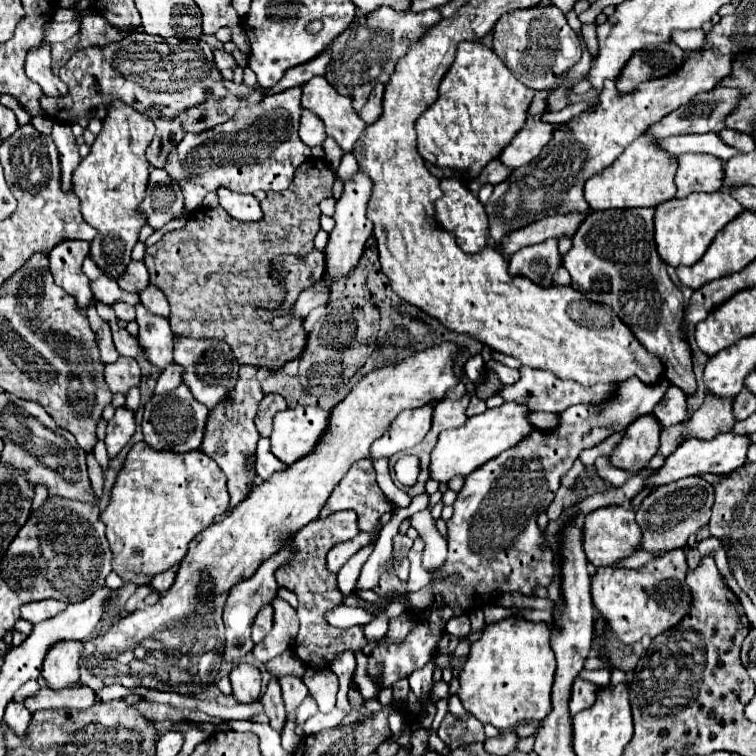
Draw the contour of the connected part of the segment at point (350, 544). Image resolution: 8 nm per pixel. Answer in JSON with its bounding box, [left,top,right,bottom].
[327,532,372,573]

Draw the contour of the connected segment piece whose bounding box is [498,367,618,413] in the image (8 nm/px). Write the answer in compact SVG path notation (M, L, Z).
M520 367L518 371L520 371L520 379L514 385L502 385L498 395L506 403L514 401L518 405L526 405L530 411L552 411L552 413L558 413L558 411L564 411L570 405L578 405L578 403L602 405L604 401L614 397L616 389L618 389L618 385L600 385L600 387L594 385L594 389L592 389L592 387L584 387L584 385L580 385L576 381L572 381L572 383L560 381L558 377L554 377L548 371L538 371L538 369L528 369L528 367Z

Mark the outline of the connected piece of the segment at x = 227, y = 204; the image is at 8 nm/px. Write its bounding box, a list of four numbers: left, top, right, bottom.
[218,187,262,221]

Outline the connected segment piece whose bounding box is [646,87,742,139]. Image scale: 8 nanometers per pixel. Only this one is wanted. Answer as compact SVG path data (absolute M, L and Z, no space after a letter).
M716 87L712 91L700 93L688 105L682 105L652 125L646 135L662 139L682 133L720 133L724 129L724 117L738 105L740 97L740 91L730 87Z

